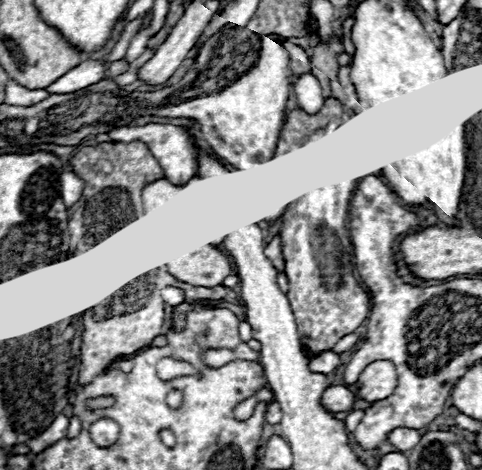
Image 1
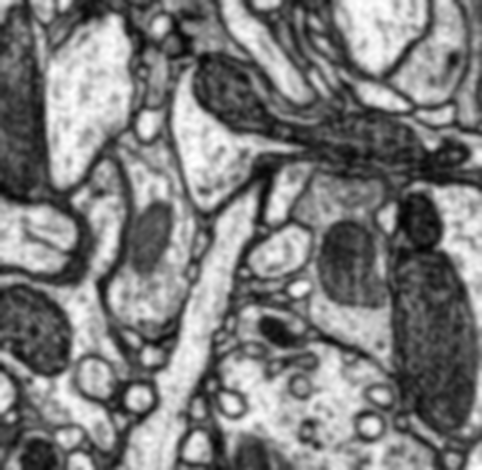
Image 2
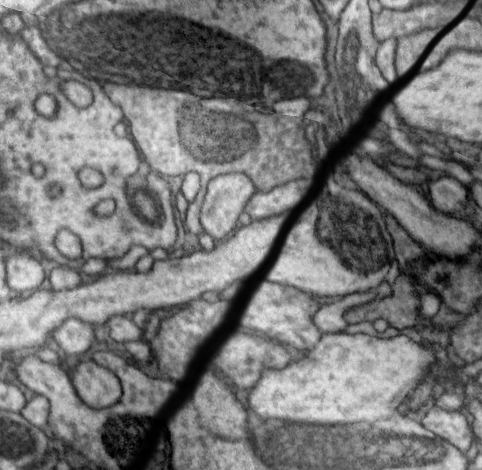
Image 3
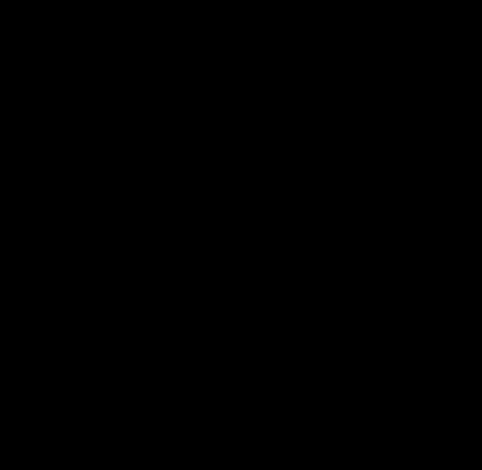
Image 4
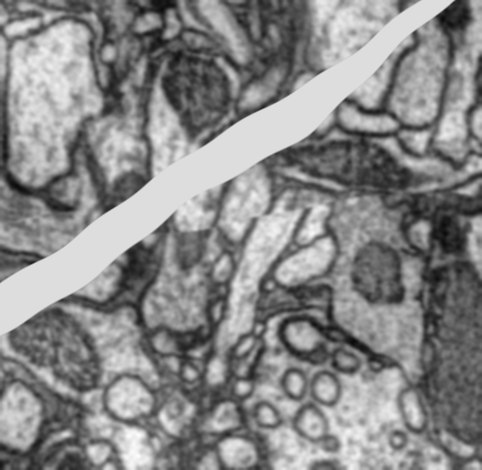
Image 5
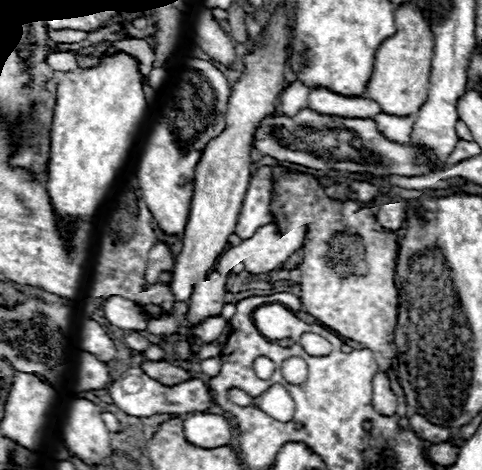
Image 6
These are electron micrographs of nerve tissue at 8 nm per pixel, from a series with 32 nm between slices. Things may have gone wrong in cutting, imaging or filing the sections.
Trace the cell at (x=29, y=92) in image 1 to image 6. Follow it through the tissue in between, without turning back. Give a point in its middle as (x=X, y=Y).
(x=398, y=130)

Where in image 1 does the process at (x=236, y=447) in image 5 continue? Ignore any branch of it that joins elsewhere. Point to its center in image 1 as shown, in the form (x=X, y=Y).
(x=276, y=454)

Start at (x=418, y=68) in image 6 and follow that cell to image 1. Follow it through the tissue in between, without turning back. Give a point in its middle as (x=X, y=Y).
(x=31, y=52)

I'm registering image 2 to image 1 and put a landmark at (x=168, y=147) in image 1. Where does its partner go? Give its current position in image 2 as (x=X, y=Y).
(x=286, y=186)

